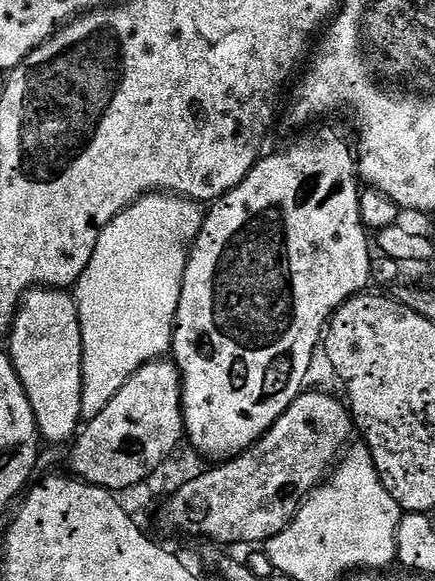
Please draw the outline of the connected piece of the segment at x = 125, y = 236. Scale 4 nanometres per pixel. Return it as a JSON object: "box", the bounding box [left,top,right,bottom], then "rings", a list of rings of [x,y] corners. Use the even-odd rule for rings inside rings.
{"box":[72,192,204,422],"rings":[[[164,192],[148,193],[141,197],[139,201],[134,201],[108,227],[102,229],[100,239],[96,243],[96,251],[92,251],[92,259],[88,259],[88,267],[84,267],[84,275],[80,275],[78,284],[73,286],[72,296],[74,302],[78,304],[78,318],[80,319],[80,335],[82,336],[82,420],[90,422],[94,417],[108,406],[109,401],[126,383],[131,374],[138,369],[144,368],[151,361],[165,358],[171,352],[174,344],[174,320],[176,311],[180,303],[180,291],[182,290],[182,280],[186,270],[186,262],[190,256],[190,250],[199,233],[202,232],[202,218],[204,209],[199,202],[191,201],[188,197],[180,197]]]}

